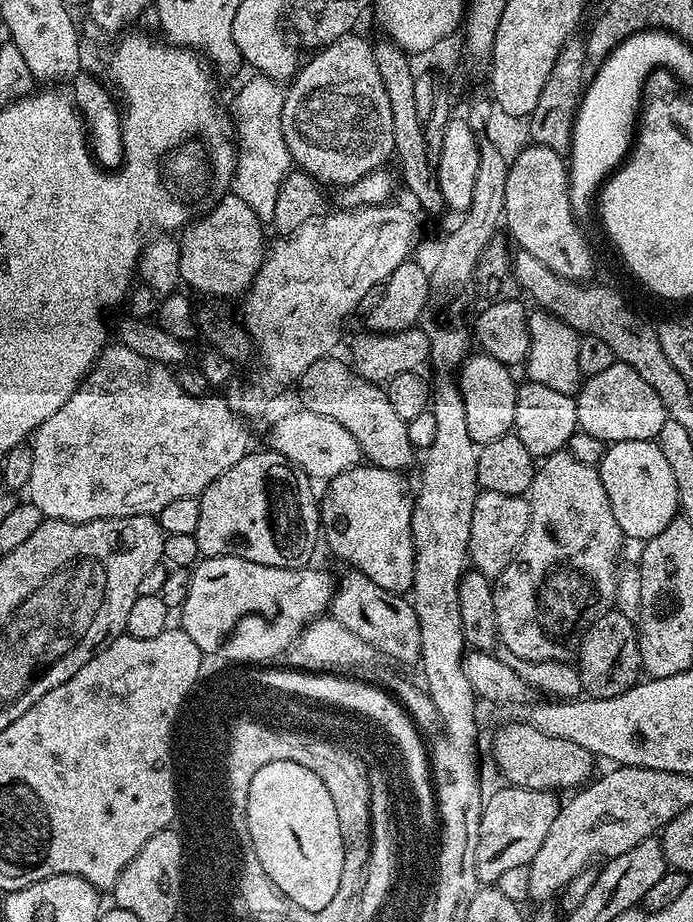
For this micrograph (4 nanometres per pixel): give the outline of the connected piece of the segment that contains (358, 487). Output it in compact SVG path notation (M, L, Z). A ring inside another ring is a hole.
M361 462L356 467L346 470L342 474L338 474L330 481L323 485L324 496L319 497L318 507L320 509L320 527L322 529L323 543L328 543L328 548L344 563L349 569L366 574L366 578L370 578L370 582L378 582L378 586L382 586L382 590L390 590L397 594L411 593L412 583L414 582L414 542L412 541L412 501L414 499L413 489L408 489L407 475L404 472L395 472L394 470L386 470L379 468L367 462Z

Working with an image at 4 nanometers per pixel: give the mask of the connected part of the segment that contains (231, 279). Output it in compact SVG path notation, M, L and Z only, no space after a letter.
M225 194L207 212L196 217L179 237L180 278L204 298L239 297L248 291L262 266L265 225L235 194Z

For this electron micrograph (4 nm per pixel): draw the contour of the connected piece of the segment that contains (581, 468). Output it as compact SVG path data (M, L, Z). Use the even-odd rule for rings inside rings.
M567 450L555 452L539 461L526 499L532 508L528 529L506 570L495 577L492 589L498 640L517 660L568 662L577 651L578 638L615 605L616 555L626 544L626 537L614 518L614 510L610 510L610 498L606 498L606 486L602 486L599 467L578 462L578 458Z

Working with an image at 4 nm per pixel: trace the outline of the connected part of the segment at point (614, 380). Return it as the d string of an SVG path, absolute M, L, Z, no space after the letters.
M619 362L602 370L602 374L587 377L575 398L579 431L594 434L594 438L605 442L617 444L631 440L655 440L669 420L653 388L630 366Z

